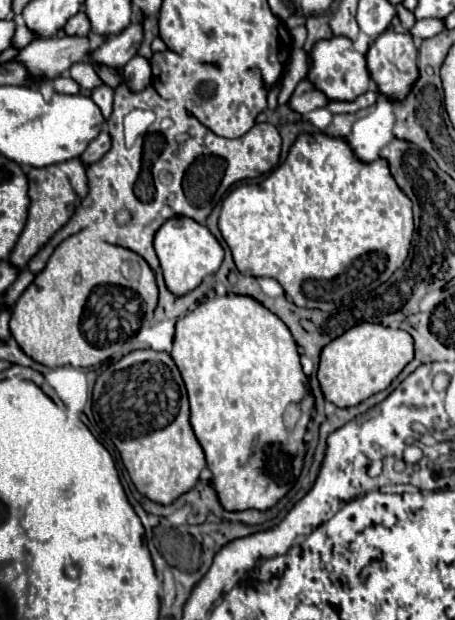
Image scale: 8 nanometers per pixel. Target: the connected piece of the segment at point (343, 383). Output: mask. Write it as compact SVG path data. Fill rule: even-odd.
M360 323L322 349L318 381L326 401L332 401L338 407L352 407L384 391L412 357L414 339L410 333L380 323Z

